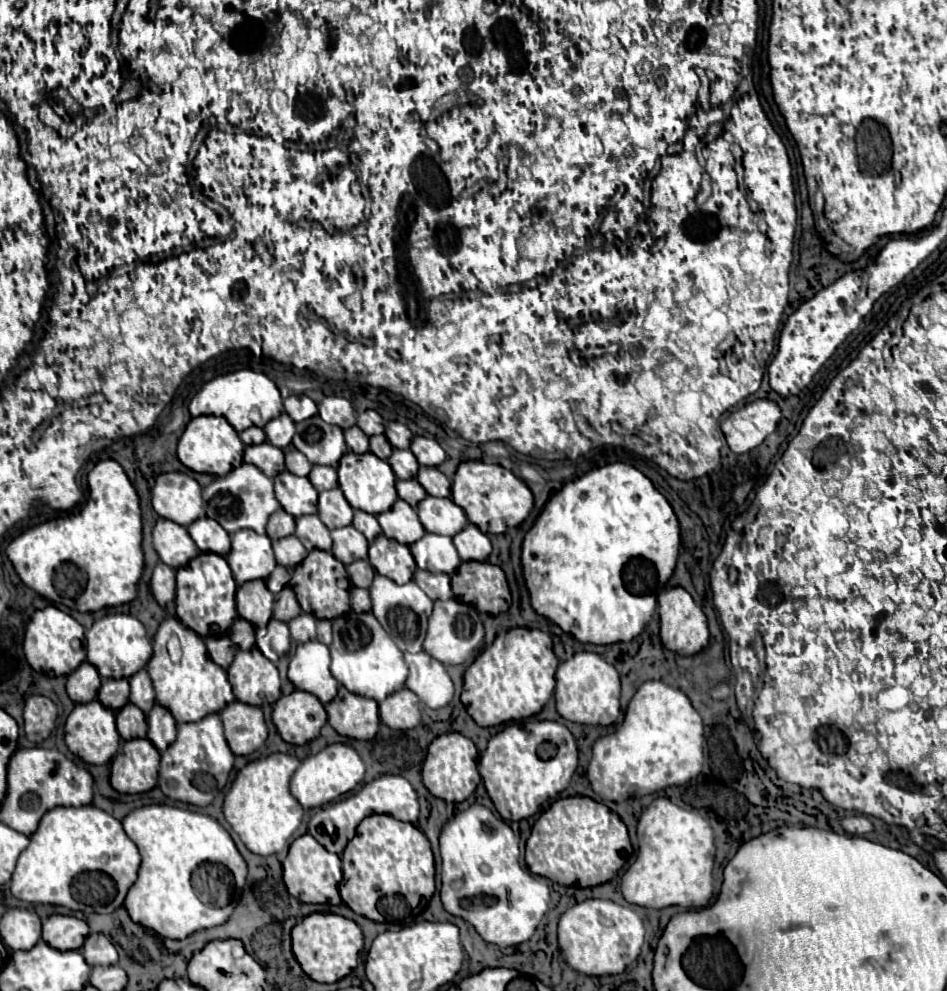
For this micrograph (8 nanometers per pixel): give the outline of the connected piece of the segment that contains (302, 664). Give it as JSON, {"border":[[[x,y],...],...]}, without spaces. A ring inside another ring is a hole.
{"border":[[[311,641],[301,643],[289,663],[289,681],[327,705],[337,695],[337,679],[329,671],[329,647]]]}

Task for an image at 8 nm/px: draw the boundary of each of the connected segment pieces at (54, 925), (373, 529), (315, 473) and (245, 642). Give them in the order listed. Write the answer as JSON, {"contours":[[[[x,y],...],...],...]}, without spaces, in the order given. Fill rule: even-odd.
{"contours":[[[[51,915],[43,923],[43,941],[55,949],[81,949],[89,927],[85,921],[71,915]]],[[[355,511],[355,517],[353,517],[353,523],[351,523],[357,531],[361,531],[367,541],[375,539],[375,535],[381,535],[381,527],[377,523],[377,517],[371,515],[371,513],[365,513],[365,511]]],[[[313,467],[311,473],[309,473],[309,481],[313,483],[313,487],[317,491],[327,491],[327,489],[333,489],[337,487],[337,471],[333,467]]],[[[241,617],[229,627],[227,635],[239,649],[251,649],[255,645],[255,627]]]]}

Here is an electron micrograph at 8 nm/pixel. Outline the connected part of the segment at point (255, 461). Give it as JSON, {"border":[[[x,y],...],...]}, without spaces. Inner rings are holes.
{"border":[[[261,443],[261,445],[245,447],[245,459],[243,461],[255,465],[257,469],[261,469],[267,477],[275,477],[281,471],[285,471],[283,451],[277,449],[271,443]]]}

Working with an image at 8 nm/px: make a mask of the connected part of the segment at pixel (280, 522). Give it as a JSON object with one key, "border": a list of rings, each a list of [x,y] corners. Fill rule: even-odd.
{"border":[[[277,509],[271,517],[269,517],[269,523],[267,523],[267,535],[269,539],[281,539],[281,537],[287,537],[287,535],[293,535],[295,531],[295,517],[293,515],[287,515],[283,509]]]}

